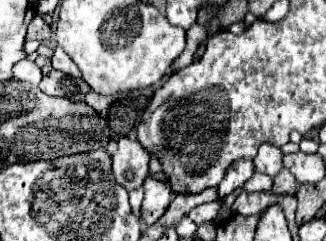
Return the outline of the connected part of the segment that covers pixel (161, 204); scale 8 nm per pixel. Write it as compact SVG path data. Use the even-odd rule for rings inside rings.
M148 176L144 180L144 202L142 202L142 210L140 210L140 218L144 224L152 224L156 222L164 210L168 208L170 202L170 186L154 176Z

